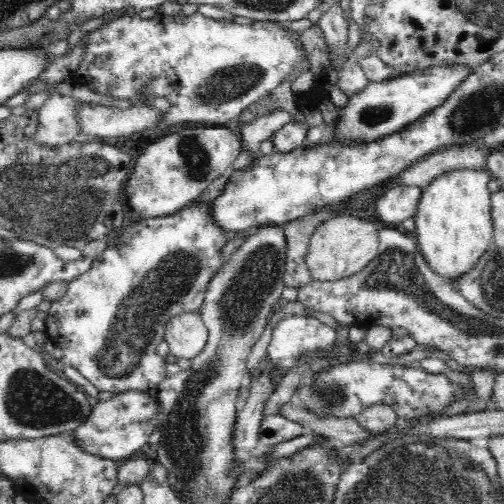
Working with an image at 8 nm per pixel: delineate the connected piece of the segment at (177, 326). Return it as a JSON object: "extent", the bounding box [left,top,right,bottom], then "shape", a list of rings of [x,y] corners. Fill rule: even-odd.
{"extent":[164,312,208,359],"shape":[[[184,312],[167,320],[164,340],[168,343],[170,353],[177,358],[193,359],[206,346],[208,336],[201,314]]]}

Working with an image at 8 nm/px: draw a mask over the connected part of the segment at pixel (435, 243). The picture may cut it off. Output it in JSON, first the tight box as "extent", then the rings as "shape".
{"extent":[413,169,493,284],"shape":[[[452,169],[440,176],[432,179],[430,186],[422,192],[416,214],[413,216],[416,224],[416,241],[420,247],[420,252],[428,265],[434,272],[450,279],[452,284],[464,274],[471,271],[480,257],[486,252],[493,235],[492,205],[490,202],[491,193],[488,183],[492,178],[491,174],[482,169]]]}

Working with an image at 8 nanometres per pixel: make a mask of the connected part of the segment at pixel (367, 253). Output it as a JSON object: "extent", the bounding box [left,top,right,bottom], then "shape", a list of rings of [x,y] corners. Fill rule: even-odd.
{"extent":[305,214,379,280],"shape":[[[349,214],[321,222],[310,237],[305,256],[313,280],[340,280],[364,270],[379,254],[379,228],[376,223]]]}

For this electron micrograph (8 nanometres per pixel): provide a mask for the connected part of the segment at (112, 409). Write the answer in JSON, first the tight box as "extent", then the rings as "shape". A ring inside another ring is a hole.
{"extent":[74,391,161,462],"shape":[[[142,391],[116,393],[110,400],[94,401],[91,416],[74,430],[76,445],[88,454],[116,462],[128,460],[134,452],[146,449],[149,438],[161,422],[156,394]]]}

